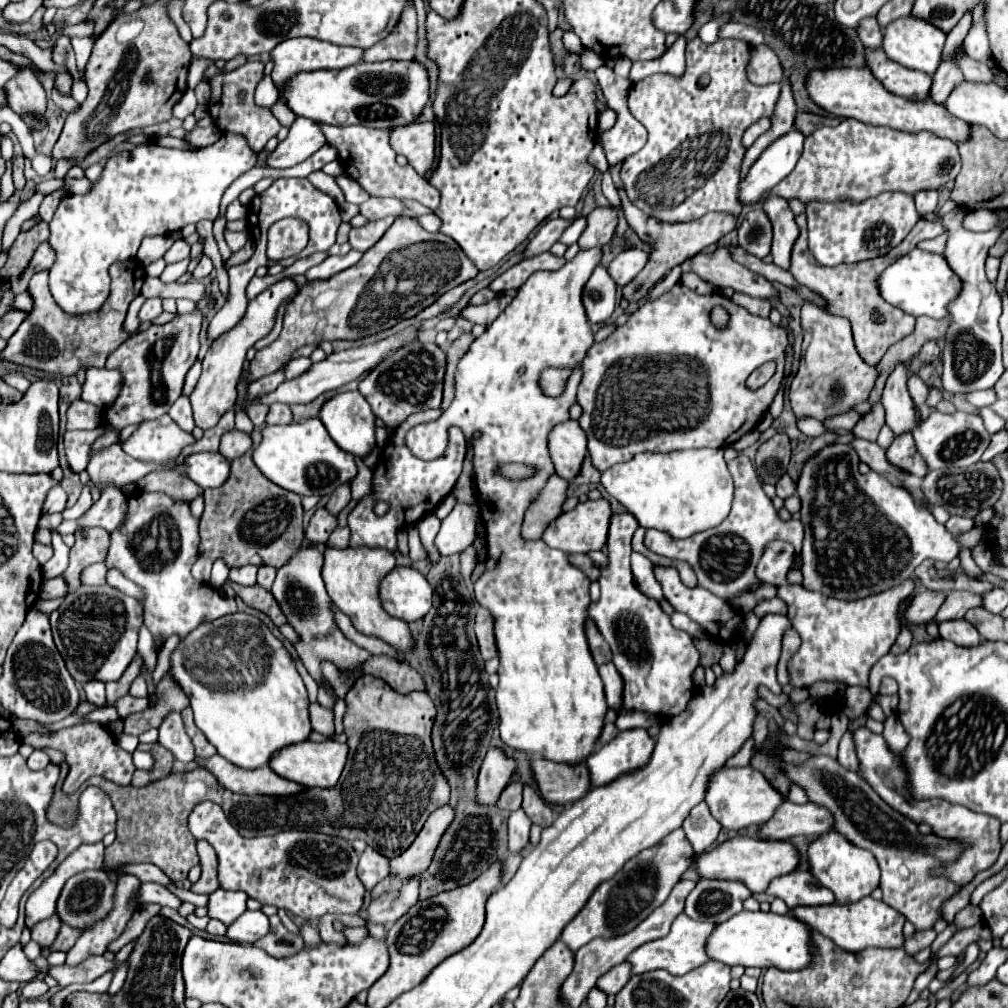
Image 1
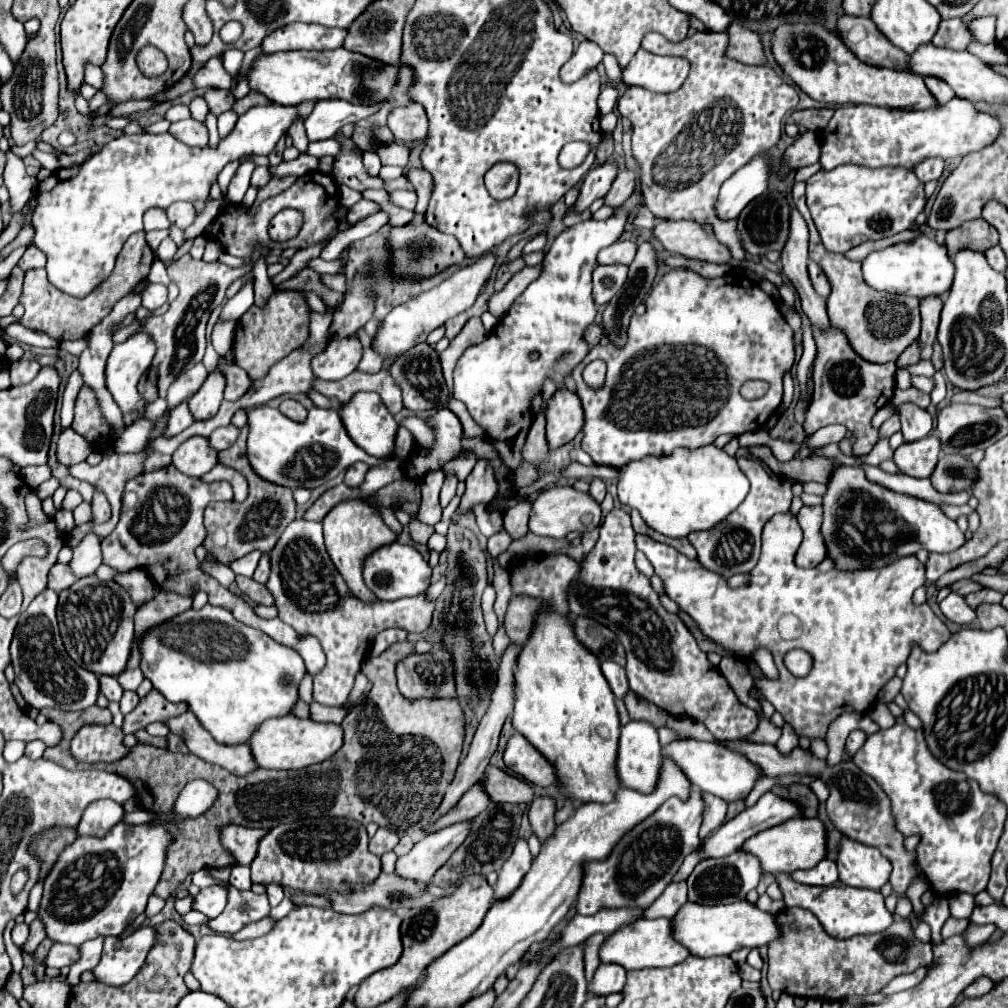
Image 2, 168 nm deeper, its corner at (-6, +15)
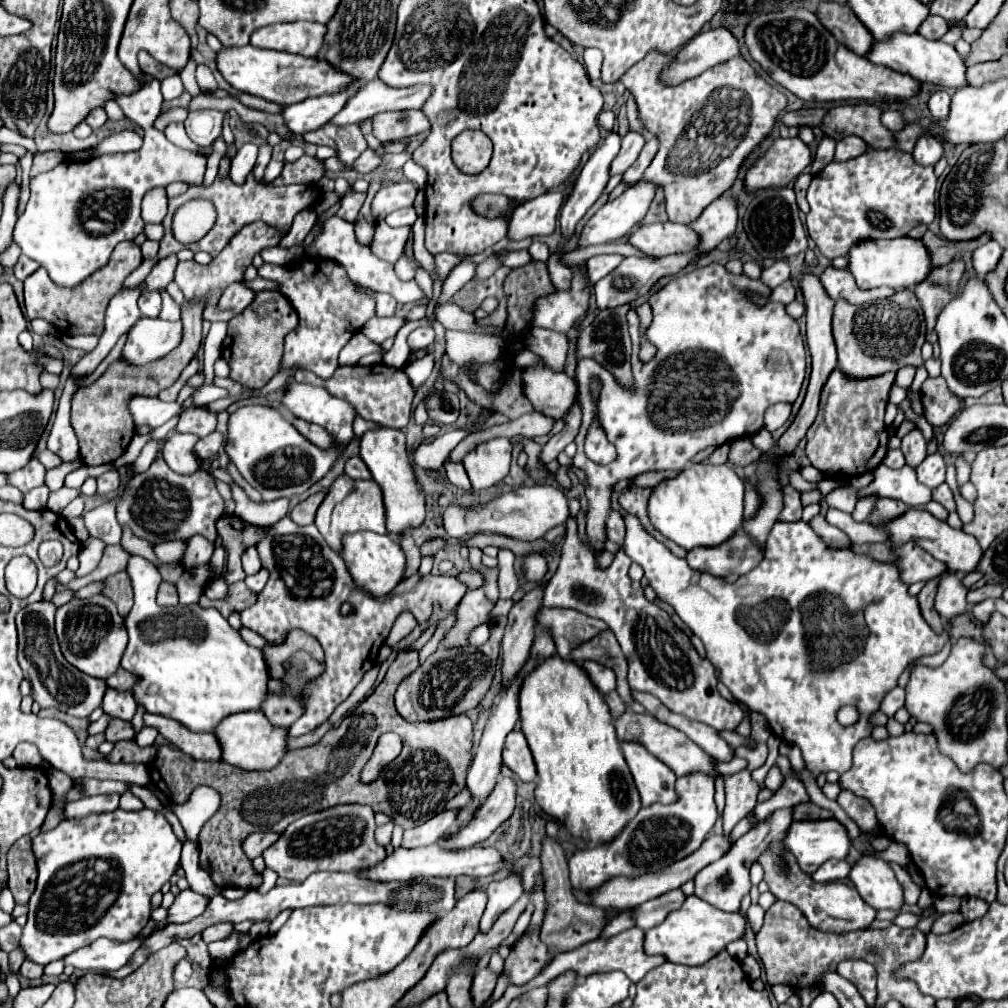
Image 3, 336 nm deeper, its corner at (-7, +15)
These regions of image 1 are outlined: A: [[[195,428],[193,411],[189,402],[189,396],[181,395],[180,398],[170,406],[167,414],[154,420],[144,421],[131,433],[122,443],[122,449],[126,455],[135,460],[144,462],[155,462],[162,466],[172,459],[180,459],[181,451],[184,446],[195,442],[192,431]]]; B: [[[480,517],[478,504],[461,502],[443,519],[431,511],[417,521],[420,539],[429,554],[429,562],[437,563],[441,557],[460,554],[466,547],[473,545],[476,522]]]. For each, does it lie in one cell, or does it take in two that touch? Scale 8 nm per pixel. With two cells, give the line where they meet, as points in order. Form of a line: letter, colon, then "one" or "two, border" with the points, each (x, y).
A: two, border (167, 413), (183, 430), (190, 432)
B: two, border (442, 519), (433, 538), (433, 545), (441, 556)

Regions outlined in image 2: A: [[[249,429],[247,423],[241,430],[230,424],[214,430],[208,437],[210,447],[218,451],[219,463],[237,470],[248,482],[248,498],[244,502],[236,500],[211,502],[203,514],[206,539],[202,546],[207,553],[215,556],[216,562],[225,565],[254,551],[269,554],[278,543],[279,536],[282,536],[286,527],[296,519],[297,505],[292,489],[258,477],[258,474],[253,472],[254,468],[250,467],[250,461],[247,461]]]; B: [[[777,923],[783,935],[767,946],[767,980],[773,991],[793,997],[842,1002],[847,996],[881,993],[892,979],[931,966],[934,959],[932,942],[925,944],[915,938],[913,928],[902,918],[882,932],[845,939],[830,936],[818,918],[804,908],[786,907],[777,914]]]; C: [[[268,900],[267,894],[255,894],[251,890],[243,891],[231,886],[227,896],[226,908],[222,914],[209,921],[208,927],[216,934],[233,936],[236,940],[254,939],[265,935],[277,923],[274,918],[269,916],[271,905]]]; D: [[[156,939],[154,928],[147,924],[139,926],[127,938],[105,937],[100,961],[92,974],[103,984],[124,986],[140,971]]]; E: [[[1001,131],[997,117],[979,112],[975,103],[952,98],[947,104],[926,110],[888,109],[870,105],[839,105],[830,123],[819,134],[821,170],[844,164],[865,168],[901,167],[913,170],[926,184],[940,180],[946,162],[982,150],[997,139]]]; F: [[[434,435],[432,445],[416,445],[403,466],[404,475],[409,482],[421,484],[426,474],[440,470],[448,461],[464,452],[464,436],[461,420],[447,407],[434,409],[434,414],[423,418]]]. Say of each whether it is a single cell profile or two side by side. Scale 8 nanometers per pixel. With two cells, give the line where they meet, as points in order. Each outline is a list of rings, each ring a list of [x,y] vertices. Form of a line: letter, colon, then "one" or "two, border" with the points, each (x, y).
A: two, border (240, 430), (235, 441), (218, 453)
B: one
C: two, border (268, 916), (266, 915), (261, 919), (248, 923), (232, 935)
D: one
E: two, border (943, 161), (936, 156), (930, 156), (918, 163), (913, 169)
F: one

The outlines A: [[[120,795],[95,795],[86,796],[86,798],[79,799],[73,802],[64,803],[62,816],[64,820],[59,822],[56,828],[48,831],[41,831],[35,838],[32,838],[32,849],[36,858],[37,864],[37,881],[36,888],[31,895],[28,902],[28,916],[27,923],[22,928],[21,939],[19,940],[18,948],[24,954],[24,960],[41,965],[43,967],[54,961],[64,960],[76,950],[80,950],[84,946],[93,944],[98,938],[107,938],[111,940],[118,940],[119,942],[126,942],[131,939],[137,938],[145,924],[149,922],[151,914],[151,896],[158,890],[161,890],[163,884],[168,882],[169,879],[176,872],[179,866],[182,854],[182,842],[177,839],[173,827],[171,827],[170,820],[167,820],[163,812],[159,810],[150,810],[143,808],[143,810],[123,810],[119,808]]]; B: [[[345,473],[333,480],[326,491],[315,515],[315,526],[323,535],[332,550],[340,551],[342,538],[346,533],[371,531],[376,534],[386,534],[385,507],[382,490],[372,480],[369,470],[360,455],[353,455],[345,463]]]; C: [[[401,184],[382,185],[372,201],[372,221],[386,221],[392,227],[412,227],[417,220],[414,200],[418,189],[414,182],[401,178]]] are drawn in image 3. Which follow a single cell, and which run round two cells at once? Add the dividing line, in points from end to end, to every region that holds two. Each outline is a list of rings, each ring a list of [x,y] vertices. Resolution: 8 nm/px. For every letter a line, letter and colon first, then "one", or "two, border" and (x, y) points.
A: two, border (118, 808), (111, 811), (94, 812), (82, 817), (67, 817), (65, 819)
B: two, border (344, 473), (355, 479), (371, 479)
C: two, border (412, 205), (393, 210), (384, 219)

